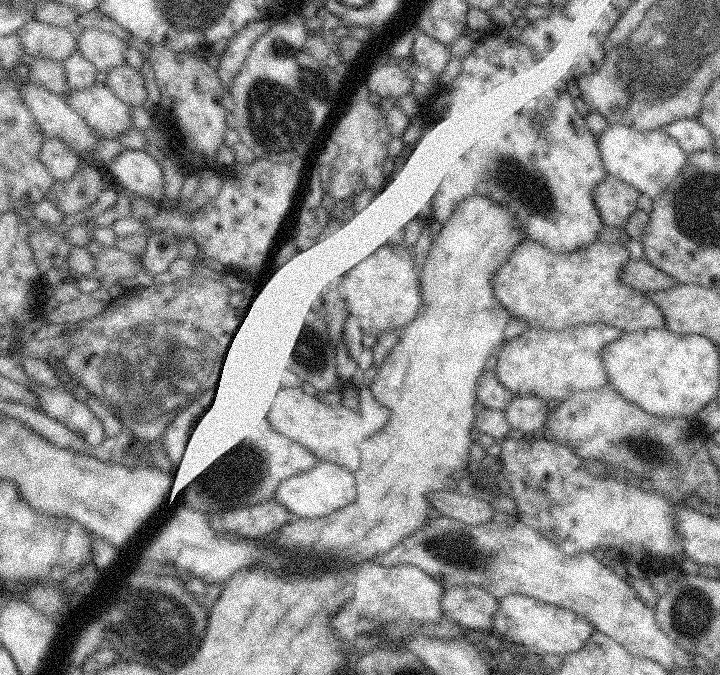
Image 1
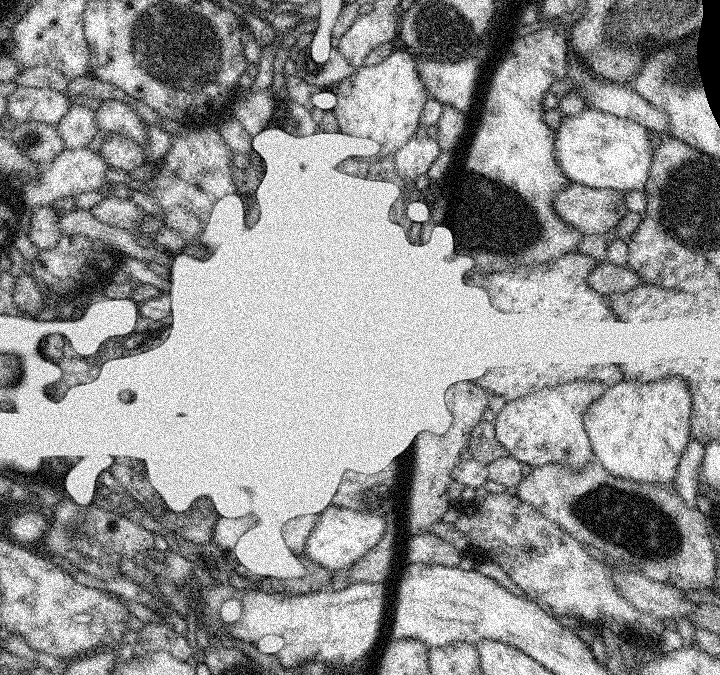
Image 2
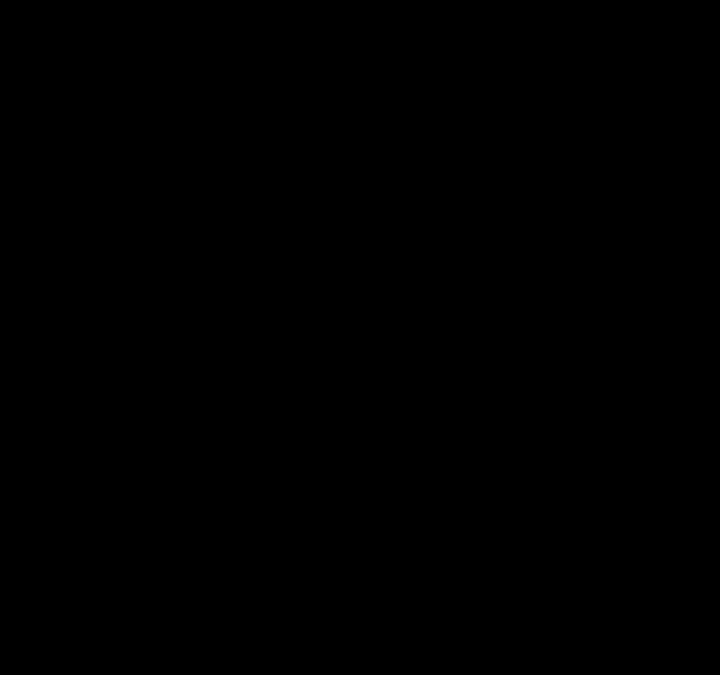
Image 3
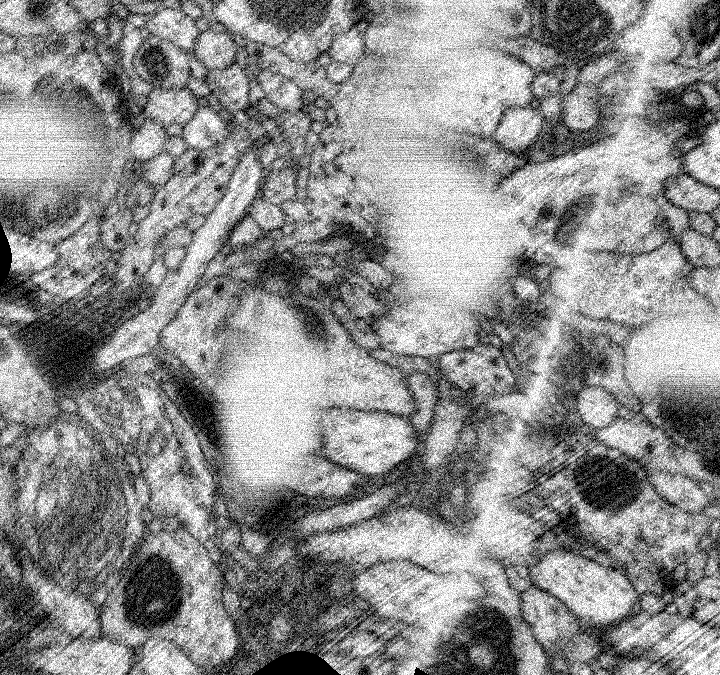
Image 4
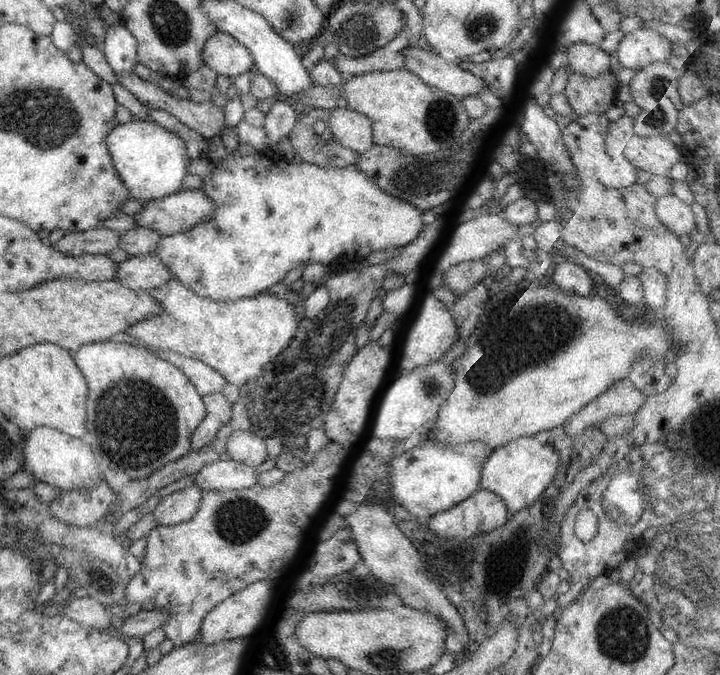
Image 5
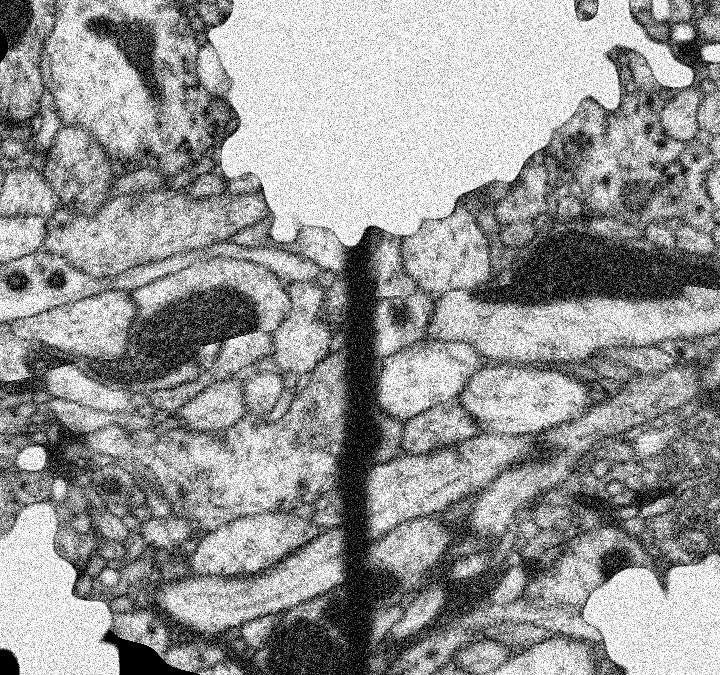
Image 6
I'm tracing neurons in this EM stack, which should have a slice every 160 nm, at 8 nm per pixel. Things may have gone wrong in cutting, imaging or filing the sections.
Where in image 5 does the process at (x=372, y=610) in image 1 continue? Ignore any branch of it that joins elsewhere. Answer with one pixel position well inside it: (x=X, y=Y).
(x=382, y=641)

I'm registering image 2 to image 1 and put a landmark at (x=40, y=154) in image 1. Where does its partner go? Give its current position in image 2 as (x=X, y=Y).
(x=38, y=217)

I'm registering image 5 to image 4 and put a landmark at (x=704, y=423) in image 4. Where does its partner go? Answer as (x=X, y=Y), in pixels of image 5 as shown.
(x=134, y=438)

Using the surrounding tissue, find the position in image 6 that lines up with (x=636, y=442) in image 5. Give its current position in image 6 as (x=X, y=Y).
(x=673, y=395)

